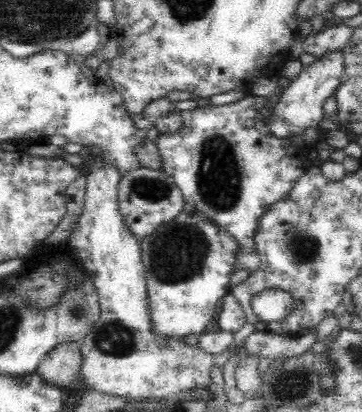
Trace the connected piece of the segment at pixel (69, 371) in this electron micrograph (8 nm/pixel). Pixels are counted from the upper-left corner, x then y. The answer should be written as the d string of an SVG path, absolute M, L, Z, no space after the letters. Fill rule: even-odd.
M64 342L44 355L36 370L42 380L54 387L67 386L73 376L77 377L82 359L79 345L79 342Z

